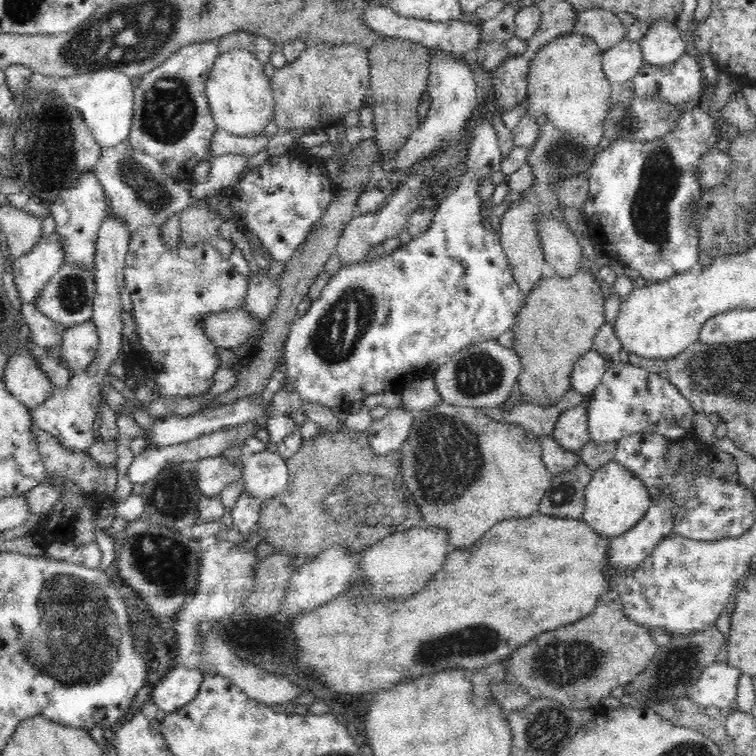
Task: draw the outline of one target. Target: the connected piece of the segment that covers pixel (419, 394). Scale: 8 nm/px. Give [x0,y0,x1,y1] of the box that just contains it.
[398,378,443,413]

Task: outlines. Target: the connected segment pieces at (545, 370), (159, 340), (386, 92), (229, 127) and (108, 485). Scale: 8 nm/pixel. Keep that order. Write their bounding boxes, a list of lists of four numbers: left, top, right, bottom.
[[513,269,606,406],[123,225,249,400],[368,37,430,154],[206,49,274,137],[32,424,118,496]]

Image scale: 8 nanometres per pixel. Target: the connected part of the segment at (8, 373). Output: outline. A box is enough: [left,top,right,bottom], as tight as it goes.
[4,351,54,410]

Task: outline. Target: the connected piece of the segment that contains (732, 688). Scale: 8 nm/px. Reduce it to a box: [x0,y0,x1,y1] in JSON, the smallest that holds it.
[688,662,741,708]

